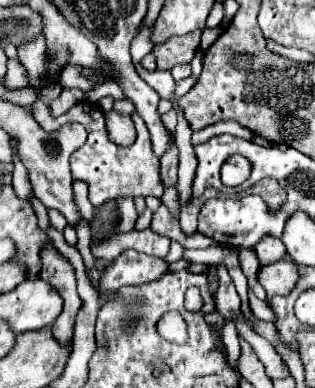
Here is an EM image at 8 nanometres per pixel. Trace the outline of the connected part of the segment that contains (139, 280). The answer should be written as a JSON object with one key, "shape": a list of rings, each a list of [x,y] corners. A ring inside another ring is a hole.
{"shape":[[[124,250],[114,262],[110,262],[102,274],[100,286],[104,290],[120,290],[122,286],[144,286],[162,278],[168,264],[138,250]]]}

